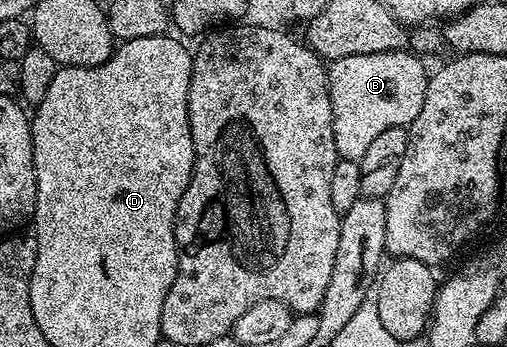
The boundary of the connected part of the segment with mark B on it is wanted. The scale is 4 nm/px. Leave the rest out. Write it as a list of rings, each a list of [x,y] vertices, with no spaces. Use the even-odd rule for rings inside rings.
[[[410,49],[390,50],[389,52],[373,52],[361,56],[345,56],[327,66],[327,91],[333,108],[333,140],[340,158],[348,158],[358,162],[361,156],[365,156],[369,144],[373,144],[373,140],[377,140],[377,136],[381,136],[381,132],[385,132],[385,128],[397,128],[398,126],[407,128],[410,127],[413,120],[417,120],[417,112],[421,112],[421,104],[425,104],[425,88],[429,77],[429,70],[423,67],[423,62],[418,57],[422,58],[418,53],[412,52]]]

